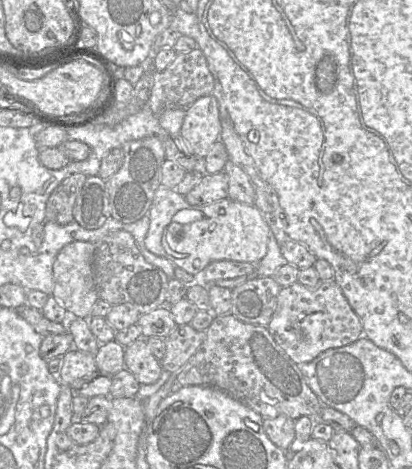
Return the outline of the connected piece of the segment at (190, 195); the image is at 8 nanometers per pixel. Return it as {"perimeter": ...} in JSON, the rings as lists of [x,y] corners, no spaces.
{"perimeter":[[[224,171],[204,174],[185,196],[190,205],[207,205],[228,197],[228,176]]]}

